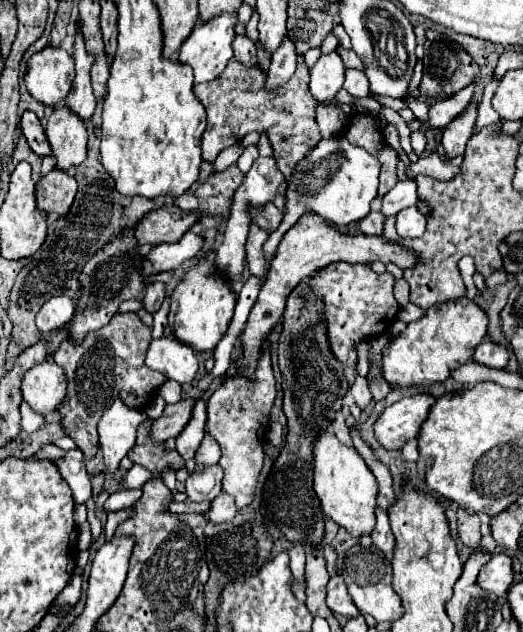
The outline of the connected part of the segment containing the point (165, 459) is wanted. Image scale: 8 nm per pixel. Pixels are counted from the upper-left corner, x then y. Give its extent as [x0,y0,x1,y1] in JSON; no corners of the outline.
[128,419,184,475]

